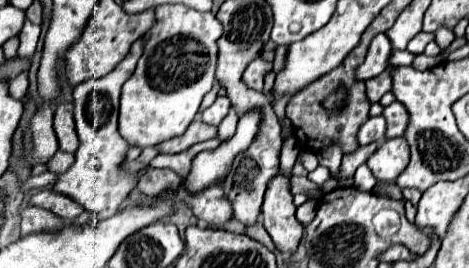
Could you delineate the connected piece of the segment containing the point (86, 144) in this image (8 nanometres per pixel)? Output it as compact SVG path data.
M146 36L136 40L128 56L112 72L108 72L108 76L102 76L100 80L86 80L84 84L74 88L74 120L80 138L80 148L76 152L76 162L68 172L58 178L54 190L82 204L86 210L92 212L94 220L104 220L116 214L120 210L122 200L136 186L134 174L120 172L120 164L128 152L128 142L124 142L118 134L118 98L122 84L132 76L134 66L142 56L144 42Z

